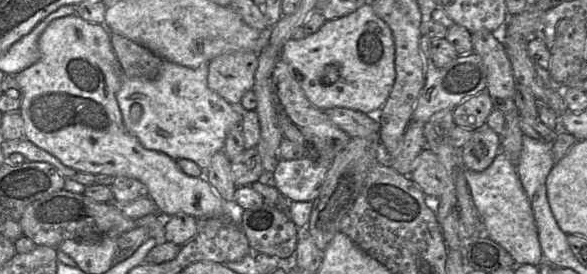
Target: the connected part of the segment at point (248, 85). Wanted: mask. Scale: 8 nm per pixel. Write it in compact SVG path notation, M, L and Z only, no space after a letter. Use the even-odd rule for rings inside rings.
M228 52L209 62L208 87L233 106L240 106L244 94L253 90L258 53Z

